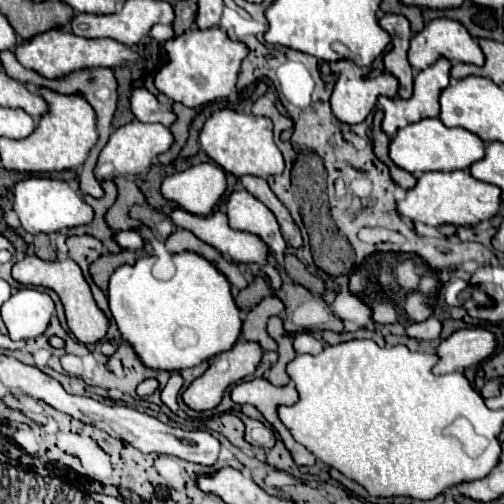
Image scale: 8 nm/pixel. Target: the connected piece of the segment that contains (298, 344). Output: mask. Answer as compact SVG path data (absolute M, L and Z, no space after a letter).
M297 332L293 334L293 348L297 354L319 354L323 350L323 342L313 332Z

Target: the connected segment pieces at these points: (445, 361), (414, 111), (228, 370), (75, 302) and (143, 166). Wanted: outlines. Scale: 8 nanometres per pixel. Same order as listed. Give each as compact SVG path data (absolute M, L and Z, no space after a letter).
M483 328L457 330L439 344L437 354L441 356L441 360L437 368L433 368L433 372L449 374L455 370L479 366L495 352L495 348L497 348L497 340L495 334L489 330Z
M439 58L433 66L421 70L417 76L415 76L415 86L413 86L413 96L403 100L399 96L395 98L387 98L387 96L381 96L379 98L379 104L385 112L385 118L383 118L383 132L393 138L395 132L407 124L413 124L413 122L419 122L423 118L435 118L439 116L439 94L449 86L449 70L451 70L451 62L447 58Z
M241 340L241 342L237 342L231 350L217 354L217 356L211 360L211 366L207 368L207 372L205 372L203 376L199 376L197 380L193 380L193 384L183 392L185 404L187 404L191 410L211 410L211 408L215 408L215 406L221 402L225 390L227 390L231 384L235 384L235 382L239 382L239 380L243 380L245 376L249 376L249 374L255 372L257 364L261 362L261 356L263 356L261 346L259 346L257 342L247 342L247 340Z
M29 254L23 260L15 262L15 266L13 266L13 278L19 284L23 284L23 286L45 286L45 288L55 290L59 294L63 306L65 306L67 324L69 324L71 332L75 334L75 338L81 344L97 344L107 334L107 330L109 330L109 318L95 304L93 294L91 294L91 288L89 288L87 280L83 278L81 268L71 258L47 262L47 260L37 258L35 254Z
M133 120L121 128L117 128L107 146L101 150L99 154L99 162L95 168L95 178L117 178L117 176L129 176L129 174L143 174L151 168L151 164L155 162L155 158L159 154L163 154L165 150L169 150L169 146L173 144L173 134L167 126L163 124L143 124L139 120Z

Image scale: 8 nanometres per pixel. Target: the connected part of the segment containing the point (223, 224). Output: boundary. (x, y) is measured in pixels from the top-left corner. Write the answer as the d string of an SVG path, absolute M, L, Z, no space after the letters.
M175 208L171 214L171 220L179 226L179 228L185 228L185 230L191 230L199 240L203 240L205 244L213 246L217 252L221 252L225 258L229 258L231 262L235 264L259 264L259 270L267 276L267 280L271 282L271 286L275 290L279 290L283 286L283 278L279 274L279 270L269 262L269 256L271 256L271 248L257 236L257 234L249 234L249 232L239 232L239 230L233 230L227 222L227 214L217 210L213 212L211 216L195 216L187 210L181 210L181 208Z

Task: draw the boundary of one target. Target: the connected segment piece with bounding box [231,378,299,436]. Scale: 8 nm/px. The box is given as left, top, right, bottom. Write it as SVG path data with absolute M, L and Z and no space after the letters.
M255 378L237 384L231 392L231 398L237 404L253 404L265 416L265 420L283 436L283 422L277 416L277 406L295 404L299 396L293 384L273 386L265 378Z

